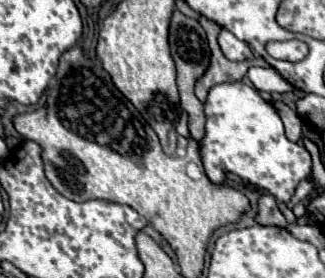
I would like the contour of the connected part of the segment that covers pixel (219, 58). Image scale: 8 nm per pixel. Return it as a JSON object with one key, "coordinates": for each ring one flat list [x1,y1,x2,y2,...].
{"coordinates":[[199,17,199,21,201,21,201,25,203,25,205,33,207,33,207,41,209,41,209,49,211,49,211,63,209,63,209,69,207,69,207,71,203,73,203,77,199,77,197,83,195,83,195,95,197,95,201,101,205,101,207,91,209,91,213,85,225,83,225,81,241,81,241,79,247,75,249,67,253,67,253,65,269,67,269,63,267,63,265,59,261,59,261,57,251,59,251,61,241,61,241,63,229,61,229,59,221,53,221,49,219,49,219,45,217,45,217,35,219,35,219,31,221,31,219,25,213,23,213,21,209,21,207,17]]}

